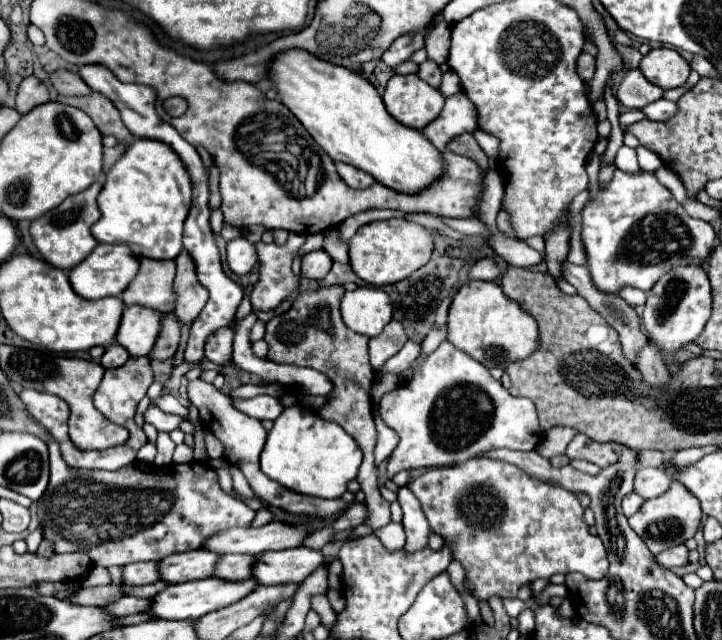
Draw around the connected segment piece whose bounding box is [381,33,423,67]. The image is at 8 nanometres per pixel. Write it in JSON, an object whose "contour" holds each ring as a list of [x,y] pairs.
{"contour":[[[405,35],[405,37],[399,37],[391,43],[391,47],[383,53],[383,61],[389,65],[389,67],[395,67],[403,61],[407,61],[417,49],[423,47],[423,35]]]}

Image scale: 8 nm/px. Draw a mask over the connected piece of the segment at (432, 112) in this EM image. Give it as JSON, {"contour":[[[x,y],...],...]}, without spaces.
{"contour":[[[393,75],[383,93],[385,107],[405,127],[423,129],[443,109],[445,97],[419,75]]]}

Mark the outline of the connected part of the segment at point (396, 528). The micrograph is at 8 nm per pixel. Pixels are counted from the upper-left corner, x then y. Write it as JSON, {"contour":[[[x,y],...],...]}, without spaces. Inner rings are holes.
{"contour":[[[389,523],[383,529],[377,529],[375,533],[379,537],[379,541],[383,543],[385,549],[401,549],[405,545],[405,533],[403,533],[403,525],[401,523]]]}

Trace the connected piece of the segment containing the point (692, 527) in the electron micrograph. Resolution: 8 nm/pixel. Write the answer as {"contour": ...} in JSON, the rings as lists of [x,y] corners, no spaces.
{"contour":[[[673,481],[671,491],[663,493],[661,497],[655,499],[647,499],[641,509],[629,517],[629,525],[631,529],[645,541],[647,549],[657,555],[663,549],[671,549],[679,543],[685,543],[687,539],[691,539],[695,535],[695,531],[701,525],[701,507],[699,501],[677,481]]]}

